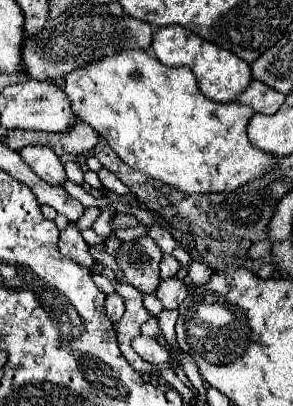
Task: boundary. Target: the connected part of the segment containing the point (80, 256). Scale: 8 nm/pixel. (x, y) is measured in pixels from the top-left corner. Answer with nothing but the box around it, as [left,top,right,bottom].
[58,223,94,270]

